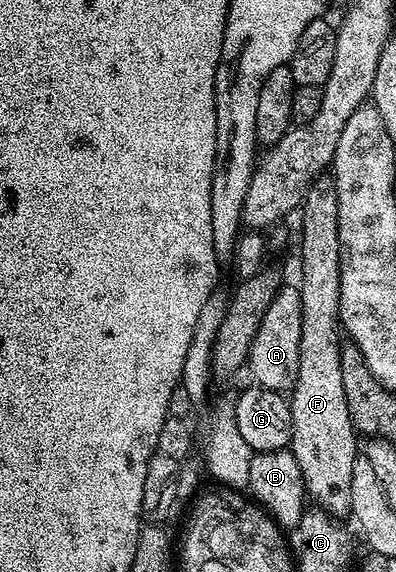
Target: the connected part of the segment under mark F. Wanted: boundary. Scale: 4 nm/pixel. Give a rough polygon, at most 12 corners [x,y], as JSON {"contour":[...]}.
{"contour":[[305,192],[303,335],[291,451],[305,491],[352,510],[358,430],[343,395],[339,199]]}

